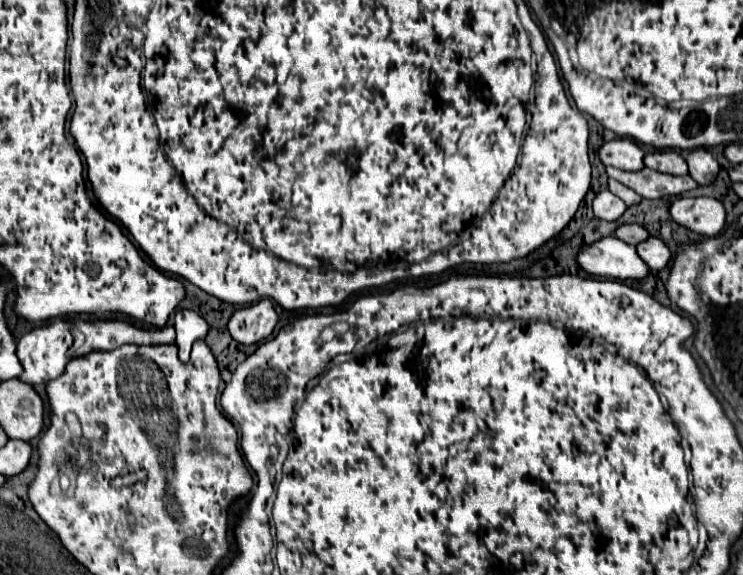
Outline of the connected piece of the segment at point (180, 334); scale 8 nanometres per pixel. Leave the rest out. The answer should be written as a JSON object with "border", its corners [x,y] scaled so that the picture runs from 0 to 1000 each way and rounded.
{"border":[[[240,537],[234,548],[234,572],[237,572],[237,603],[240,603],[240,621],[245,631],[253,631],[256,624],[256,607],[261,593],[275,590],[283,576],[280,562],[264,548],[261,541],[253,537]]]}

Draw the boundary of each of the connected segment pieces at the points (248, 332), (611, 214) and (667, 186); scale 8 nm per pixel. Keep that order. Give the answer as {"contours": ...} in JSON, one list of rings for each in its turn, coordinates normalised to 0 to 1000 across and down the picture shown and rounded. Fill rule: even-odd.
{"contours":[[[[350,520],[336,534],[320,537],[307,558],[307,576],[320,597],[339,600],[363,586],[371,562],[374,562],[374,548],[366,534],[366,523]]],[[[808,332],[799,346],[799,374],[813,384],[829,384],[843,367],[843,357],[834,343],[821,332]]],[[[816,290],[816,301],[824,311],[853,329],[867,346],[904,343],[904,339],[915,339],[921,332],[931,332],[931,329],[939,325],[939,318],[929,304],[907,308],[907,304],[888,301],[888,297],[878,297],[872,290],[867,290],[864,297],[856,297],[856,301],[837,297],[837,294],[829,294],[829,290]]]]}

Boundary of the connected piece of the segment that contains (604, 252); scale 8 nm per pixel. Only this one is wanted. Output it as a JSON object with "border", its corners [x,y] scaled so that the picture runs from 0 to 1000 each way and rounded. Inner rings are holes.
{"border":[[[826,409],[813,412],[794,430],[783,430],[778,440],[778,457],[794,478],[824,482],[832,489],[867,485],[875,475],[872,461],[856,440],[856,430]]]}

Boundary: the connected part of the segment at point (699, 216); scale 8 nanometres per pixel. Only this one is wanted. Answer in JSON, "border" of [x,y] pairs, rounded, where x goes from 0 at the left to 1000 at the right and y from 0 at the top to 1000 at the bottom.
{"border":[[[958,343],[910,346],[902,360],[902,377],[948,412],[969,409],[977,391],[977,363],[966,346]]]}

